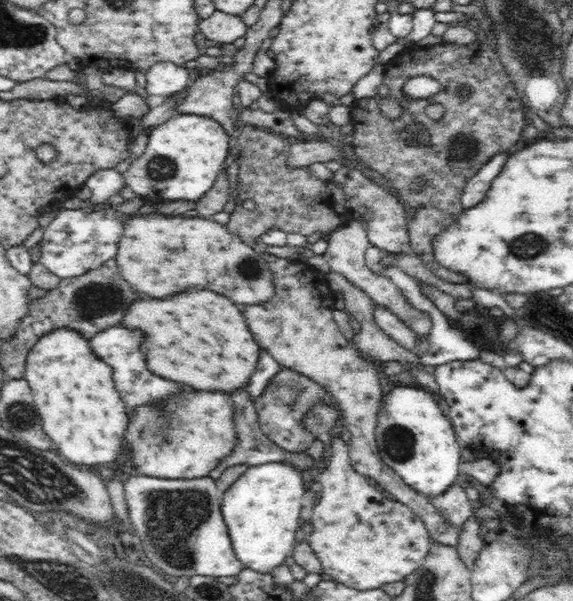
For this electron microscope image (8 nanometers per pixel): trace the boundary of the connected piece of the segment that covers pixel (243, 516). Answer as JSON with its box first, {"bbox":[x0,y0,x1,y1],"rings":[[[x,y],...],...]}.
{"bbox":[220,462,306,574],"rings":[[[277,462],[249,467],[249,470],[242,474],[233,486],[222,492],[220,510],[224,516],[224,523],[228,527],[232,550],[235,551],[236,558],[243,563],[243,566],[265,574],[274,566],[290,560],[291,552],[301,538],[299,519],[306,491],[302,471],[293,464]]]}

